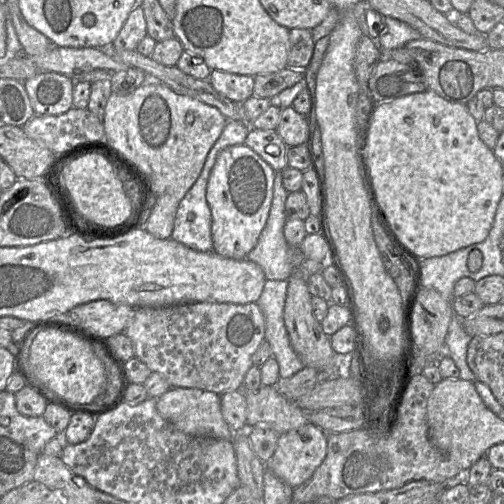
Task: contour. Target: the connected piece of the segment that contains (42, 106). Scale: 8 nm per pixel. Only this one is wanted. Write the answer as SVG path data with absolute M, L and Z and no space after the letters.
M41 71L23 85L35 115L60 115L73 107L75 82L63 74Z

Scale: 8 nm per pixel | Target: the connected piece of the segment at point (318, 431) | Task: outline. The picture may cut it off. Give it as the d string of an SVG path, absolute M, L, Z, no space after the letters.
M307 423L300 428L281 434L273 456L264 464L266 469L294 490L310 479L321 465L326 457L327 442L327 432L312 423Z

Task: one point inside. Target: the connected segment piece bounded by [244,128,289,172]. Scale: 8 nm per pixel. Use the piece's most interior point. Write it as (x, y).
(267, 144)

